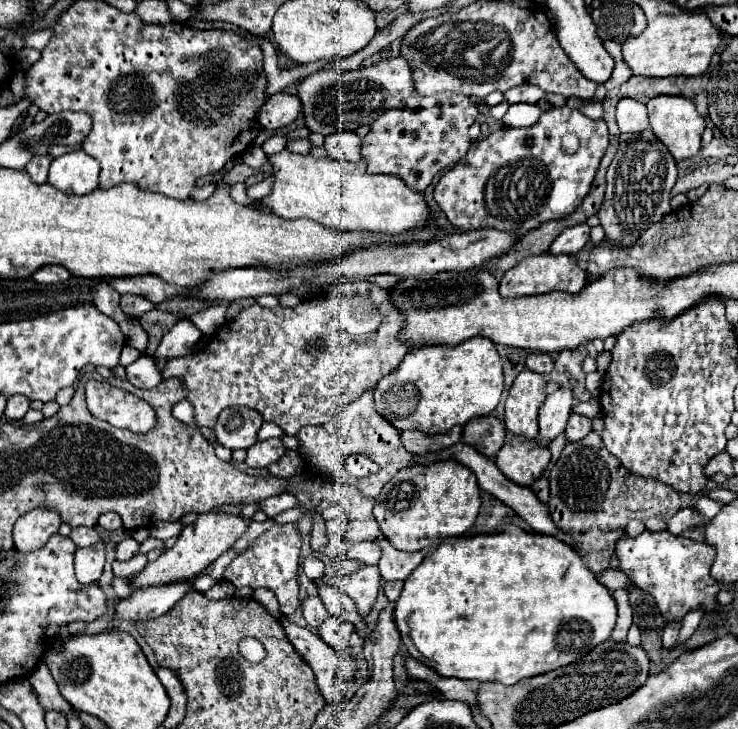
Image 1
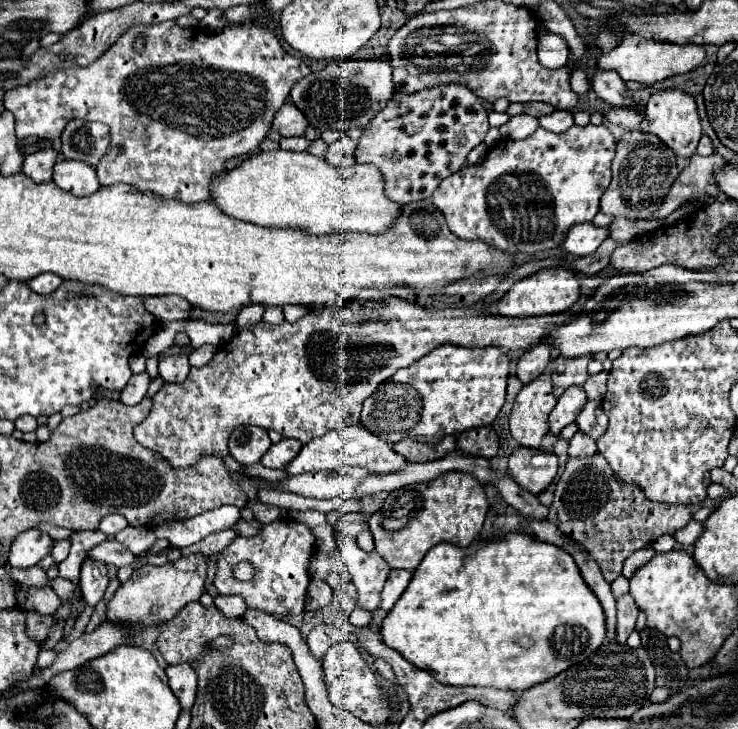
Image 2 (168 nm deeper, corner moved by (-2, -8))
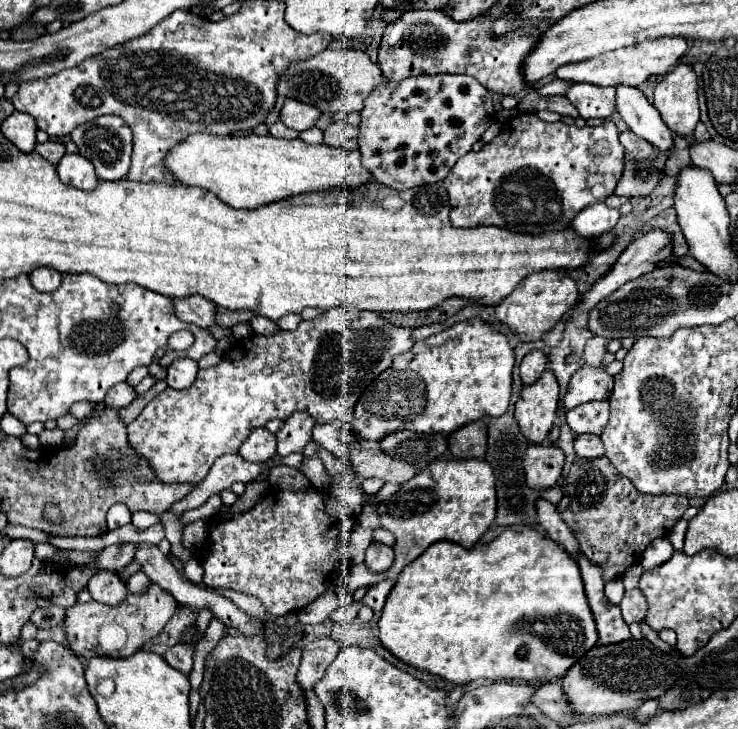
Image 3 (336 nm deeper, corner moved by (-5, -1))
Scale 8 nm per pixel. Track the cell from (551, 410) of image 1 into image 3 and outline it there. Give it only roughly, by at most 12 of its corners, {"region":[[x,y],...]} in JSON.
{"region":[[584,365],[562,397],[570,411],[586,401],[608,399],[612,377]]}

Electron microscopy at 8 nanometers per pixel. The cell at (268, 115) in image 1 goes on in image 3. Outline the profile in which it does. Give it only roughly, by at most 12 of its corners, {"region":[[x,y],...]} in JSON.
{"region":[[286,99],[280,119],[286,127],[306,131],[320,111],[296,99]]}

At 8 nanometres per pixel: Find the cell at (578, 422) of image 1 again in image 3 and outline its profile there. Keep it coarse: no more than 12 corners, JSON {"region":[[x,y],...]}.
{"region":[[576,435],[578,457],[594,459],[604,455],[598,435]]}

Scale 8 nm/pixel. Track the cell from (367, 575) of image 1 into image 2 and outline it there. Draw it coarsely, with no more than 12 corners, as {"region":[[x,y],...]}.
{"region":[[351,534],[335,540],[359,594],[373,612],[389,578],[377,552],[361,550]]}

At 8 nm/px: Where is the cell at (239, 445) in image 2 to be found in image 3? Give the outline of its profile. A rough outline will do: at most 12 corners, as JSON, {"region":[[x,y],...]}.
{"region":[[266,427],[250,431],[238,451],[246,461],[264,463],[276,455],[276,435]]}

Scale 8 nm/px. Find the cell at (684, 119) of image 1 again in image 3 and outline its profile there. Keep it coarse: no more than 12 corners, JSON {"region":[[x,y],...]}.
{"region":[[674,67],[654,89],[668,129],[690,135],[700,121],[698,79]]}

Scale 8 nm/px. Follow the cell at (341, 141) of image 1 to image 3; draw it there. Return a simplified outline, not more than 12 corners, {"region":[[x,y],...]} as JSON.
{"region":[[342,121],[324,131],[324,143],[358,149],[358,127]]}

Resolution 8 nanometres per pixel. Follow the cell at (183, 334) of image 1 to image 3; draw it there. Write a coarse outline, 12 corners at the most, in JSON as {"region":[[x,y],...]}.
{"region":[[188,357],[168,367],[168,385],[186,389],[198,373],[198,363]]}

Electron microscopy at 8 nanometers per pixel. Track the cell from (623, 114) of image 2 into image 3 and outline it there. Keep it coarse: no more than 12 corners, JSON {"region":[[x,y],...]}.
{"region":[[574,83],[566,97],[580,117],[616,113],[614,87]]}

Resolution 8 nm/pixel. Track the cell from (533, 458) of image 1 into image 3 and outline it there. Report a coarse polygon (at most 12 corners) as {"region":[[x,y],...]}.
{"region":[[530,445],[522,457],[526,483],[544,491],[556,485],[564,453]]}

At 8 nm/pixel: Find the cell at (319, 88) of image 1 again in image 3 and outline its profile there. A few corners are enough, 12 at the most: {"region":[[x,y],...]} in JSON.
{"region":[[366,51],[290,65],[278,93],[322,113],[362,111],[384,81]]}

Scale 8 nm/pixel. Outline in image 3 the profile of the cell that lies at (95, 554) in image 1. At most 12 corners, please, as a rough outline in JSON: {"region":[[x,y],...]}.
{"region":[[98,571],[88,581],[94,601],[118,605],[126,585],[116,573]]}

